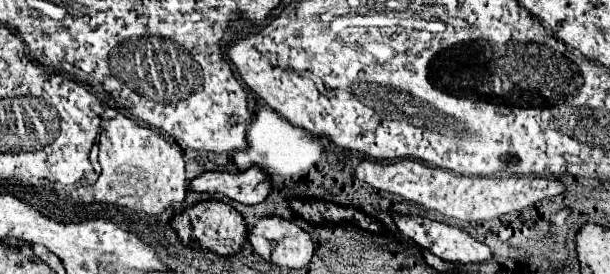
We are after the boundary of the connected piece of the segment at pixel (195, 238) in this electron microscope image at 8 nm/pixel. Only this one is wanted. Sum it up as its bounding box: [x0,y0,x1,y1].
[170,201,248,257]

